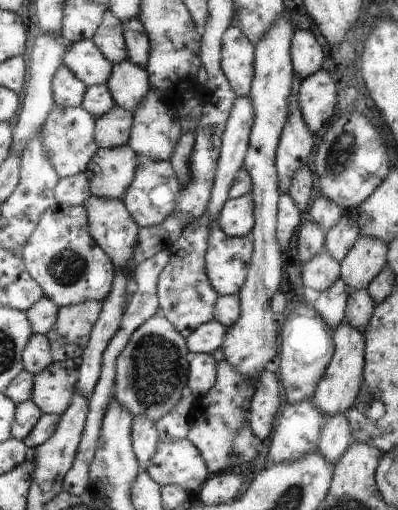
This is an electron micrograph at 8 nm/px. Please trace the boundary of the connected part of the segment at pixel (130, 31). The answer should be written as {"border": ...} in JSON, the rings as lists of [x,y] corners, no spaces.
{"border":[[[141,18],[124,21],[126,41],[128,42],[129,59],[142,67],[148,68],[153,43],[146,29],[146,24]]]}

